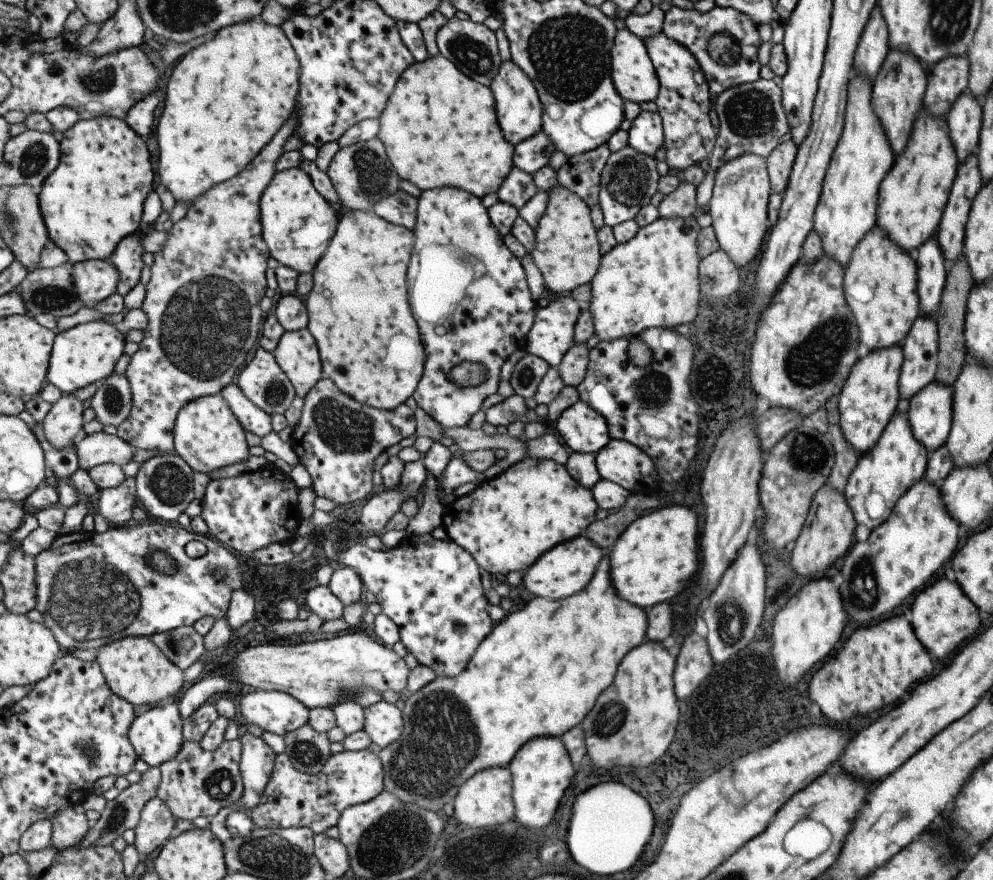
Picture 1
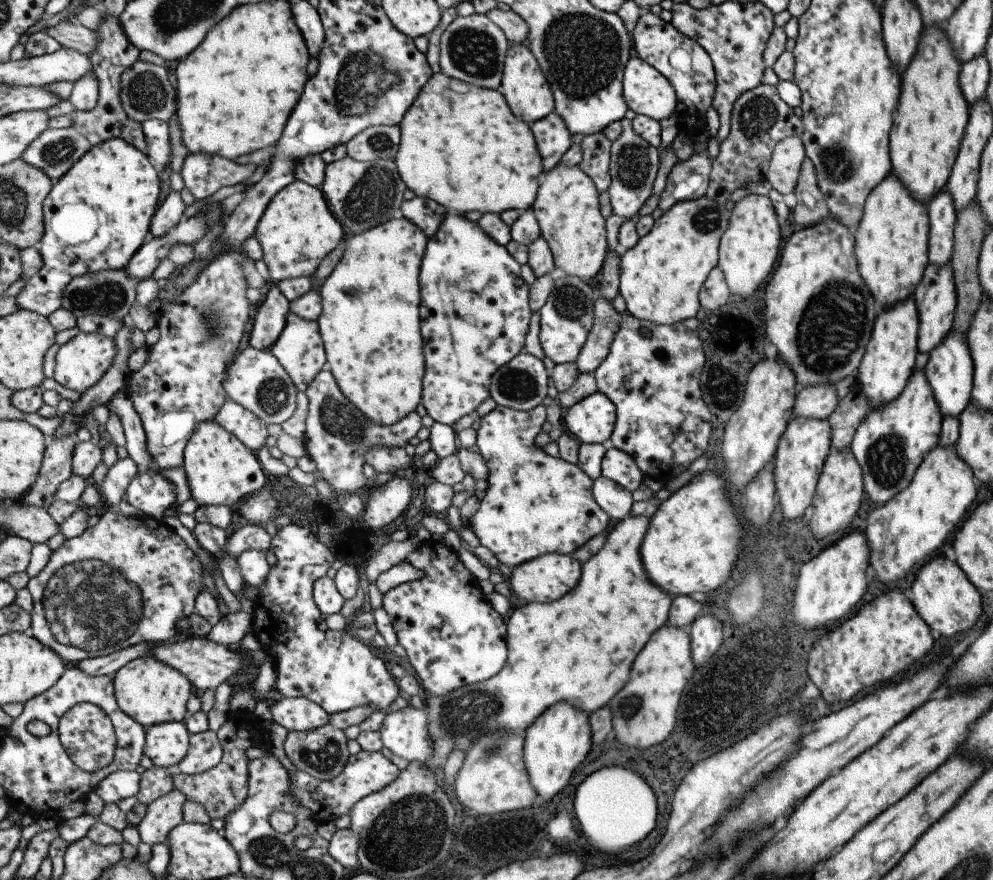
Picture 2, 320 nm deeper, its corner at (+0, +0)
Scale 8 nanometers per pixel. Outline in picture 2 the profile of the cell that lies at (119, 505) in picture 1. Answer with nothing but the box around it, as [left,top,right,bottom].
[126,465,178,520]

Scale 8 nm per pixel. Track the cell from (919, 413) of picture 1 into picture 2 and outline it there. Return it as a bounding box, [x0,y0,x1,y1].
[923,330,973,417]

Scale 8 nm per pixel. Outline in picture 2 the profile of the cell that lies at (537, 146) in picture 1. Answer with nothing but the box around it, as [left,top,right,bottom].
[531,111,573,172]

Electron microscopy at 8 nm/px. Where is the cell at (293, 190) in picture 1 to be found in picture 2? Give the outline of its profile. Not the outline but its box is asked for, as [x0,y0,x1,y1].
[254,180,345,284]

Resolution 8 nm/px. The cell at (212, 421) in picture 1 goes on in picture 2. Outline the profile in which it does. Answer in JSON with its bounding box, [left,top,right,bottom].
[184,420,267,508]

